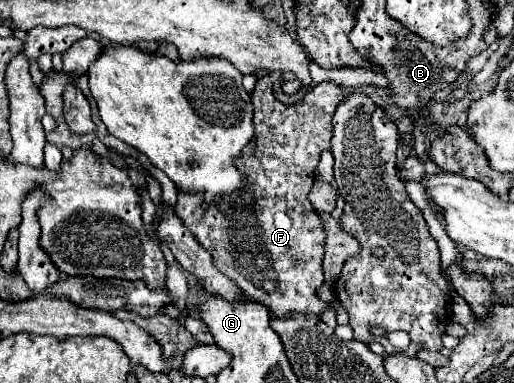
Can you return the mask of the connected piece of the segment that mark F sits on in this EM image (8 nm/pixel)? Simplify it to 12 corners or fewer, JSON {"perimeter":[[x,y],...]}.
{"perimeter":[[257,81],[241,195],[177,215],[273,317],[321,315],[327,231],[307,195],[335,83]]}

